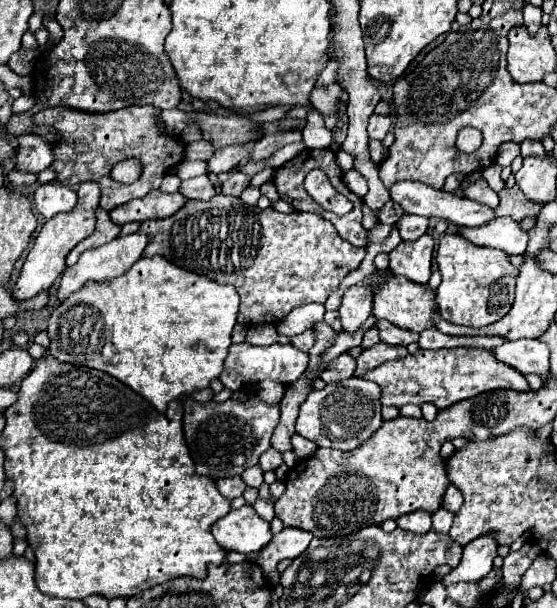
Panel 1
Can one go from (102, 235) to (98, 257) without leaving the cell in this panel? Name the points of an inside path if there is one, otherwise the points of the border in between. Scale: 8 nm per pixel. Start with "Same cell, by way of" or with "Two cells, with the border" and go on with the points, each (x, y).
Two cells, with the border (66, 267), (76, 264), (83, 252), (98, 248), (120, 236)

